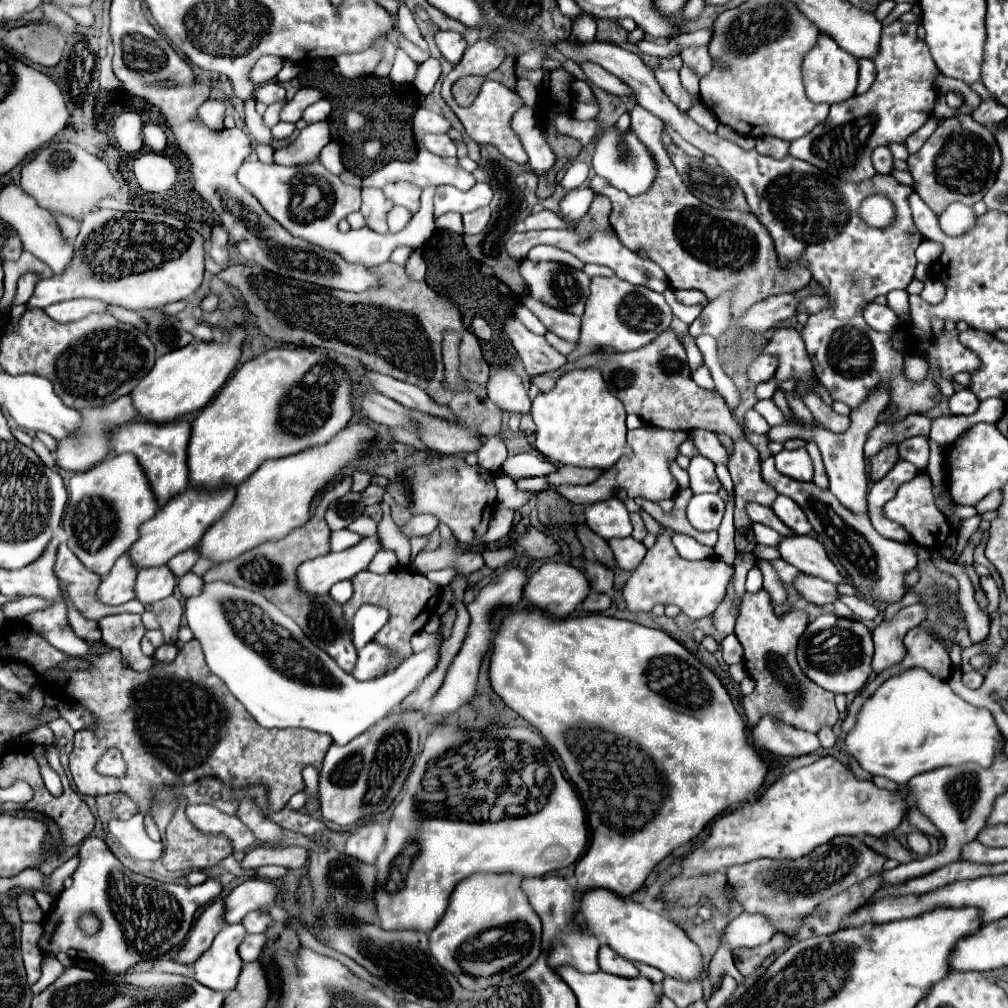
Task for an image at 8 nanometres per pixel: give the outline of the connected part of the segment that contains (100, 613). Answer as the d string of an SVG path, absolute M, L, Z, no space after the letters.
M60 544L58 548L58 558L56 558L56 568L54 568L58 580L68 584L68 594L74 606L90 620L100 620L110 614L120 614L120 612L134 612L142 614L144 606L140 600L130 600L122 606L108 606L102 604L96 598L96 590L102 582L102 578L94 572L90 572L76 556L74 552L66 546Z

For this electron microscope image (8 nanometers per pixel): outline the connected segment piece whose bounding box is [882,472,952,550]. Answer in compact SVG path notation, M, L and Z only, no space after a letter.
M920 472L916 478L912 478L910 482L902 484L902 486L898 488L898 492L896 492L896 498L892 498L890 502L886 502L884 508L882 508L882 512L884 512L884 516L886 516L888 520L900 524L900 526L912 536L912 540L914 540L918 546L928 548L928 550L944 546L946 538L948 538L950 532L952 532L950 522L946 520L946 516L944 516L944 514L936 508L936 504L934 504L932 482L930 482L930 478L928 478L926 474L922 474L922 472Z

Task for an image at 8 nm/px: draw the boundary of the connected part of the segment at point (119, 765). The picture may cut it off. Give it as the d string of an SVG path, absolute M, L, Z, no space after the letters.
M110 750L106 756L102 756L100 760L100 772L102 774L110 774L110 776L124 776L124 760L118 752Z

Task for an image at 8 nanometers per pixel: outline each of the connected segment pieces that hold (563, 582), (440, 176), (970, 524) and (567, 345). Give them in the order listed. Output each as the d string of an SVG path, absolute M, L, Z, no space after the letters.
M546 562L544 566L540 566L528 580L526 588L524 588L524 596L540 610L548 612L554 618L566 618L574 612L574 608L590 594L590 582L586 580L586 576L574 568L572 564L566 562Z
M428 150L418 152L418 156L410 162L392 160L386 166L378 168L370 176L362 178L362 188L382 188L388 182L406 180L420 188L424 186L440 186L452 184L460 190L470 190L474 186L474 176L458 166L456 158L442 158Z
M980 515L973 516L963 521L962 528L960 529L958 538L957 538L957 548L955 555L949 560L952 563L956 563L958 558L963 552L967 541L969 540L972 533L978 530L982 518Z
M548 332L546 334L546 340L560 352L560 354L564 354L564 356L568 356L574 348L576 348L576 344L572 344L572 342L566 342L566 340L562 340L562 338L558 338L558 336L554 336L552 332Z

